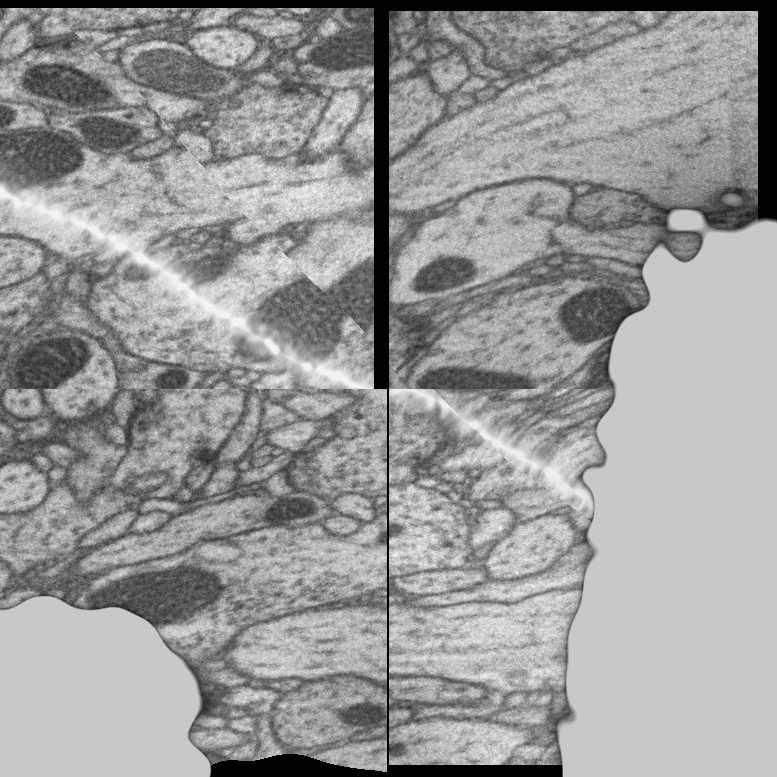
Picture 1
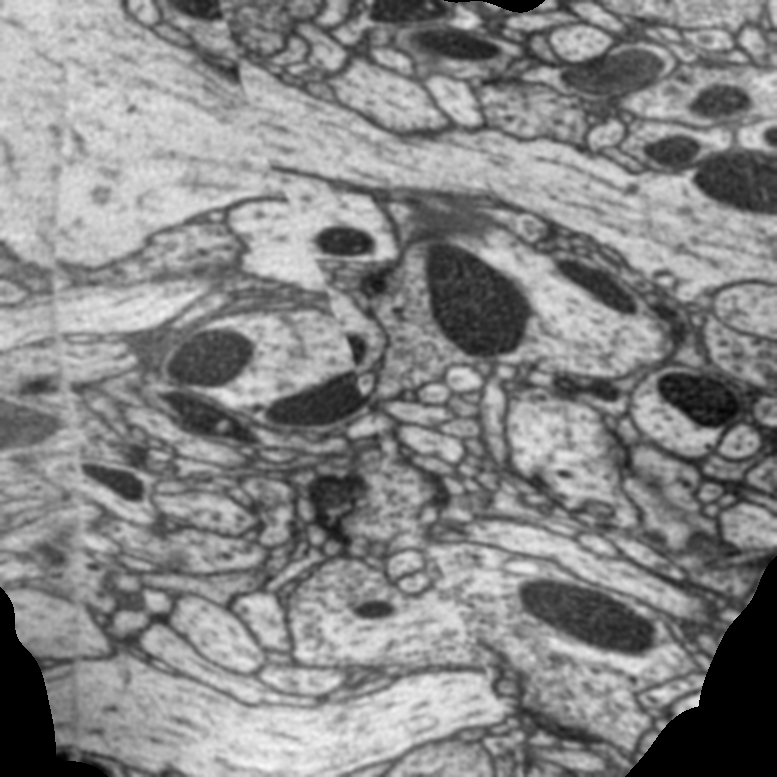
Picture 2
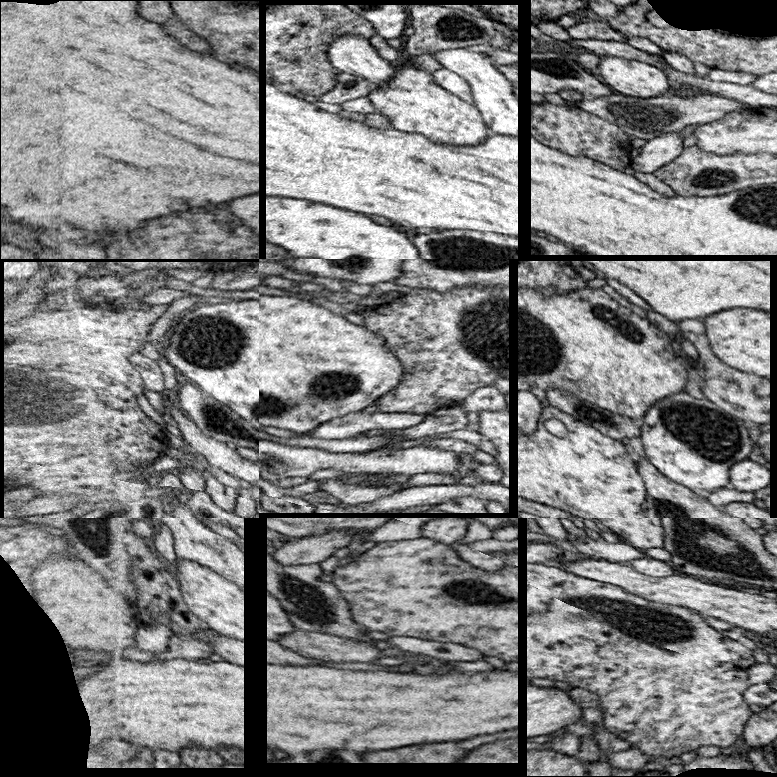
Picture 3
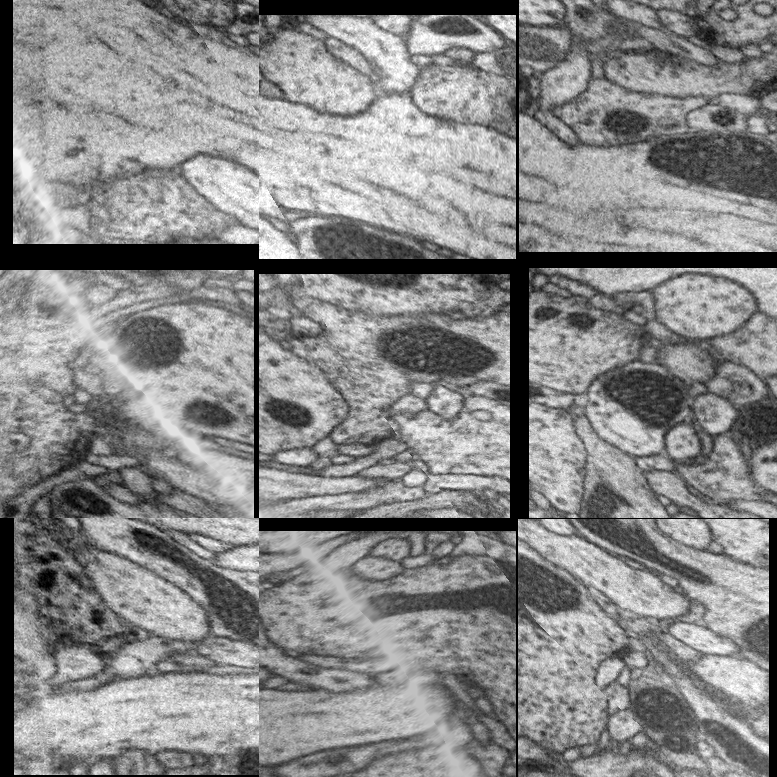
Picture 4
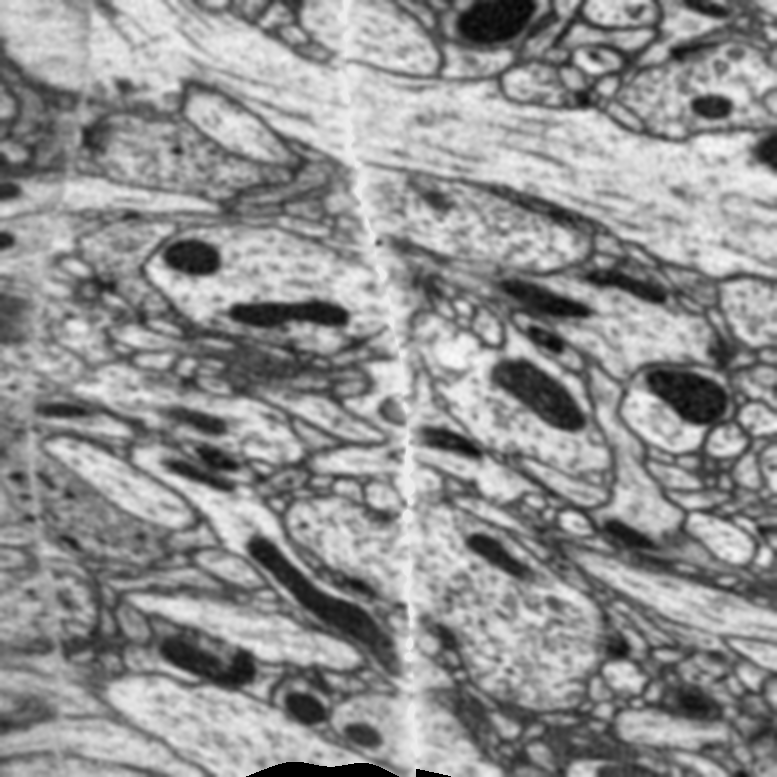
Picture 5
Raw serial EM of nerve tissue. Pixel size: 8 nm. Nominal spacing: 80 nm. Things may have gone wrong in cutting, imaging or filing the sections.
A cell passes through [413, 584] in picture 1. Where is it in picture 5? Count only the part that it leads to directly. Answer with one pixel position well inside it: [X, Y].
[233, 569]

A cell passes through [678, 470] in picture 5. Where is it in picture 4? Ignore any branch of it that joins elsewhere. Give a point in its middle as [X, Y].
[747, 539]

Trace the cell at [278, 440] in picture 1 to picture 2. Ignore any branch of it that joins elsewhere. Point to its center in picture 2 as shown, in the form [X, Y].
[454, 451]

